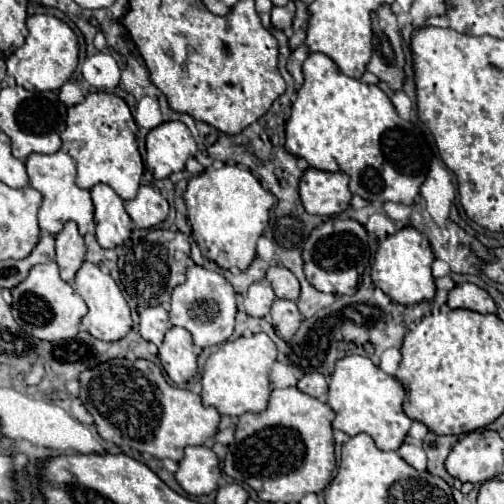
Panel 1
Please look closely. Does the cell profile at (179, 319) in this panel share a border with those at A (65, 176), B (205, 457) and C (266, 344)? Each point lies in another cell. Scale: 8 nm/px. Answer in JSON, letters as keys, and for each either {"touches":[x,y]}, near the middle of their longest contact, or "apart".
{"A":"apart","B":"apart","C":{"touches":[222,342]}}

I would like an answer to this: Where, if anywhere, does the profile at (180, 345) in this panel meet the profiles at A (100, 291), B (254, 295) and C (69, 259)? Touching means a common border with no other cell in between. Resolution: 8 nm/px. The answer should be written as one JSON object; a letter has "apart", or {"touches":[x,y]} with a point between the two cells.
{"A":"apart","B":"apart","C":"apart"}

